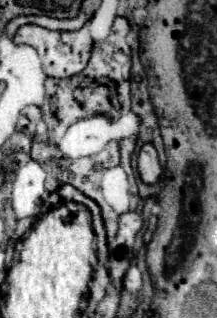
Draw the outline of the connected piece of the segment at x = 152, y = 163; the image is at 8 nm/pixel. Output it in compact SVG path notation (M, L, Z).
M144 143L140 147L140 153L138 153L138 171L140 171L140 177L144 183L156 183L160 173L162 173L162 167L158 163L158 153L154 149L152 143Z

